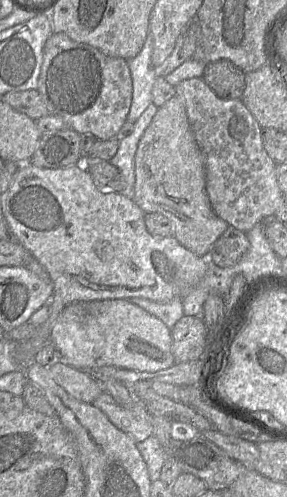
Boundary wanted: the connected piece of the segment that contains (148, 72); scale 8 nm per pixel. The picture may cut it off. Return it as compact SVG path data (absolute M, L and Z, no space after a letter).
M149 34L141 52L129 60L129 69L133 84L133 97L127 121L135 122L153 103L152 90L156 82L156 68L152 64L153 38Z

